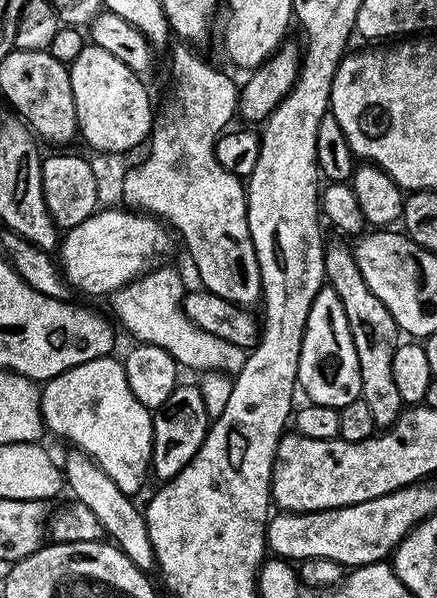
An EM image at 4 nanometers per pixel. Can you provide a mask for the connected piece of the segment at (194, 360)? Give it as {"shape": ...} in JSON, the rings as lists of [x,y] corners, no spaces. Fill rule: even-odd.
{"shape":[[[161,266],[137,277],[126,287],[109,293],[108,300],[112,302],[112,308],[121,324],[135,337],[137,343],[166,350],[183,369],[186,367],[197,372],[225,371],[235,376],[245,364],[245,349],[194,326],[184,315],[186,287],[181,276],[174,269]]]}

